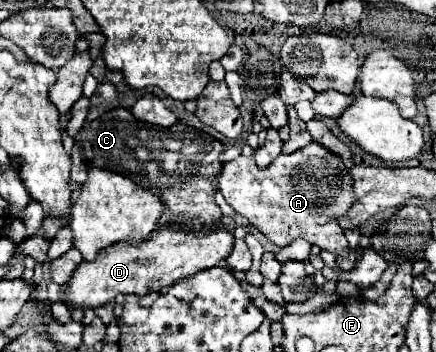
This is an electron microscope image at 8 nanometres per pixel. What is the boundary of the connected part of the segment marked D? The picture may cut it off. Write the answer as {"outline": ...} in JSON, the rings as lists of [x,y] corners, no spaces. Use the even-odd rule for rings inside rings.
{"outline":[[[161,229],[137,247],[121,241],[107,249],[101,249],[93,261],[81,261],[75,273],[71,273],[69,283],[61,285],[59,297],[67,309],[85,311],[115,301],[119,293],[147,295],[151,291],[161,291],[163,287],[169,287],[201,269],[223,265],[231,249],[233,249],[233,235],[225,229],[203,231],[201,235]]]}

